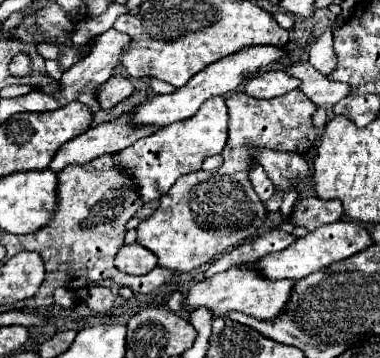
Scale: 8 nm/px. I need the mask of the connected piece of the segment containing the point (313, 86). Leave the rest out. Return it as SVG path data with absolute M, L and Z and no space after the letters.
M297 62L297 64L289 64L285 68L285 72L289 76L295 76L301 80L299 90L311 100L315 102L315 106L327 106L327 104L337 104L341 98L345 98L349 86L327 80L323 74L319 74L317 70L313 70L307 62Z

